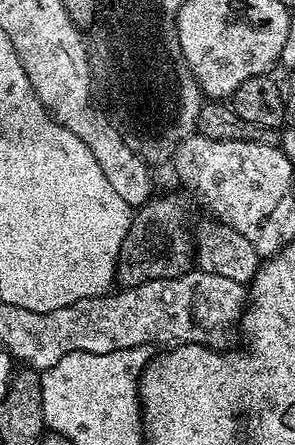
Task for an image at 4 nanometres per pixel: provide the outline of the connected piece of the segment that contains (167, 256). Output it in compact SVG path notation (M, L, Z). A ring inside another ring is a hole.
M153 197L133 213L132 226L122 240L116 261L115 281L121 287L146 284L150 280L170 280L187 274L194 266L194 238L188 234L184 202L180 198Z

